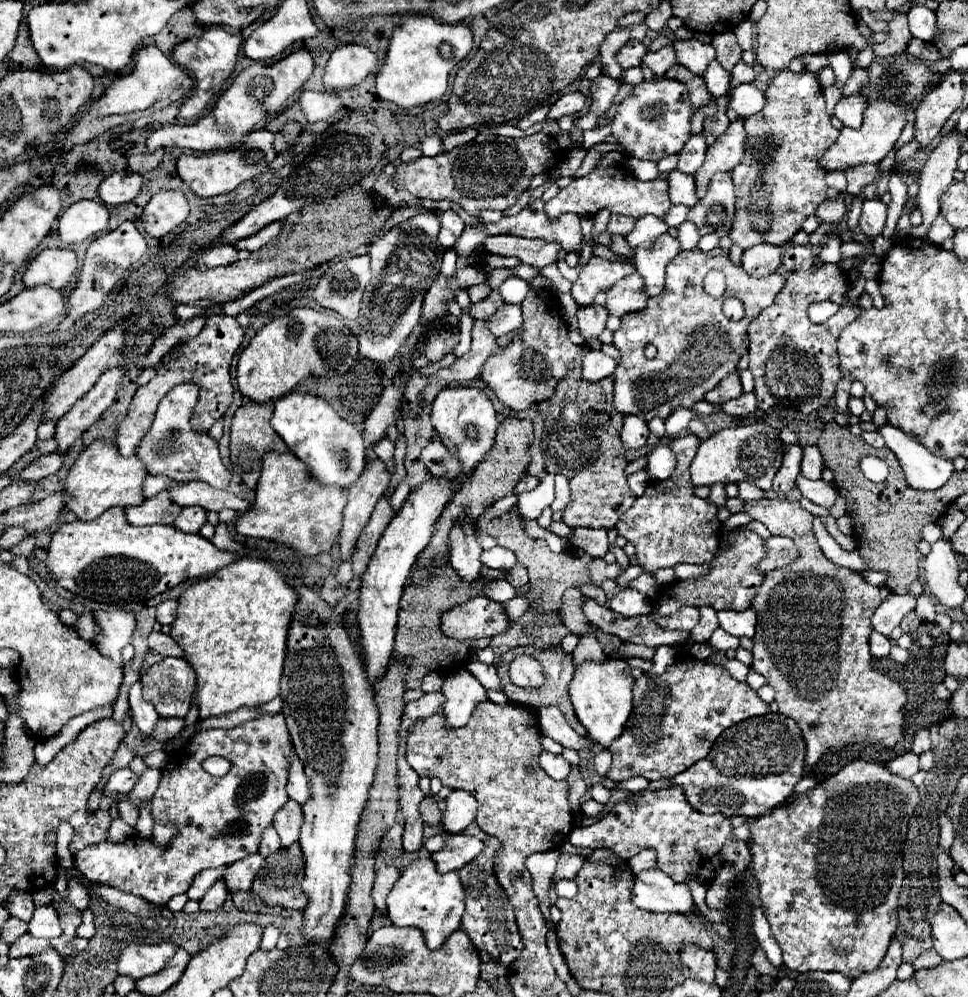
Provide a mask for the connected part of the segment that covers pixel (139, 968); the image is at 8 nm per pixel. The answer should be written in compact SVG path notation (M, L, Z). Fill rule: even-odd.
M161 941L161 943L139 943L139 945L129 945L123 949L119 955L119 973L129 975L133 979L141 979L145 975L159 973L167 961L175 955L177 945L173 941Z

